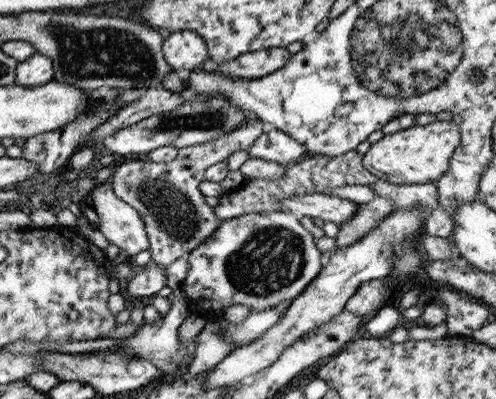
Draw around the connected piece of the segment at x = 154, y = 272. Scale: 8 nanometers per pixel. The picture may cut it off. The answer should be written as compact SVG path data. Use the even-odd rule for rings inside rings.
M149 262L143 270L137 272L127 283L127 297L139 298L143 301L153 297L161 287L165 287L163 269L165 265Z

